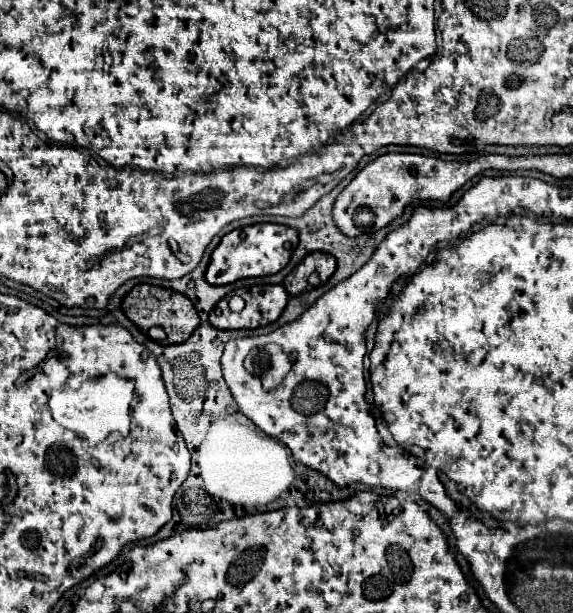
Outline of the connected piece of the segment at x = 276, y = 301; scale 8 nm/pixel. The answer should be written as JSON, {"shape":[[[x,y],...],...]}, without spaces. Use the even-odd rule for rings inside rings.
{"shape":[[[258,285],[254,289],[238,289],[246,307],[240,313],[230,311],[228,297],[220,299],[210,311],[210,325],[216,329],[256,329],[274,323],[288,303],[284,285]]]}

